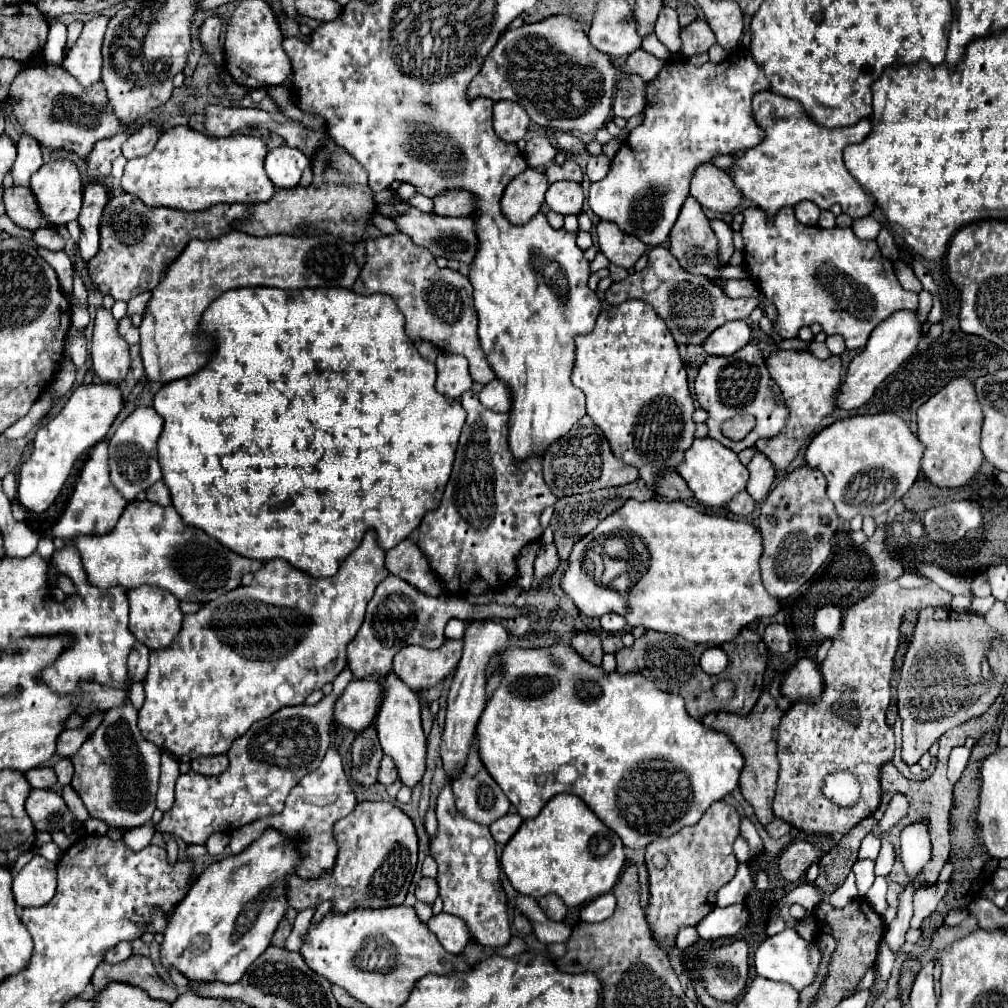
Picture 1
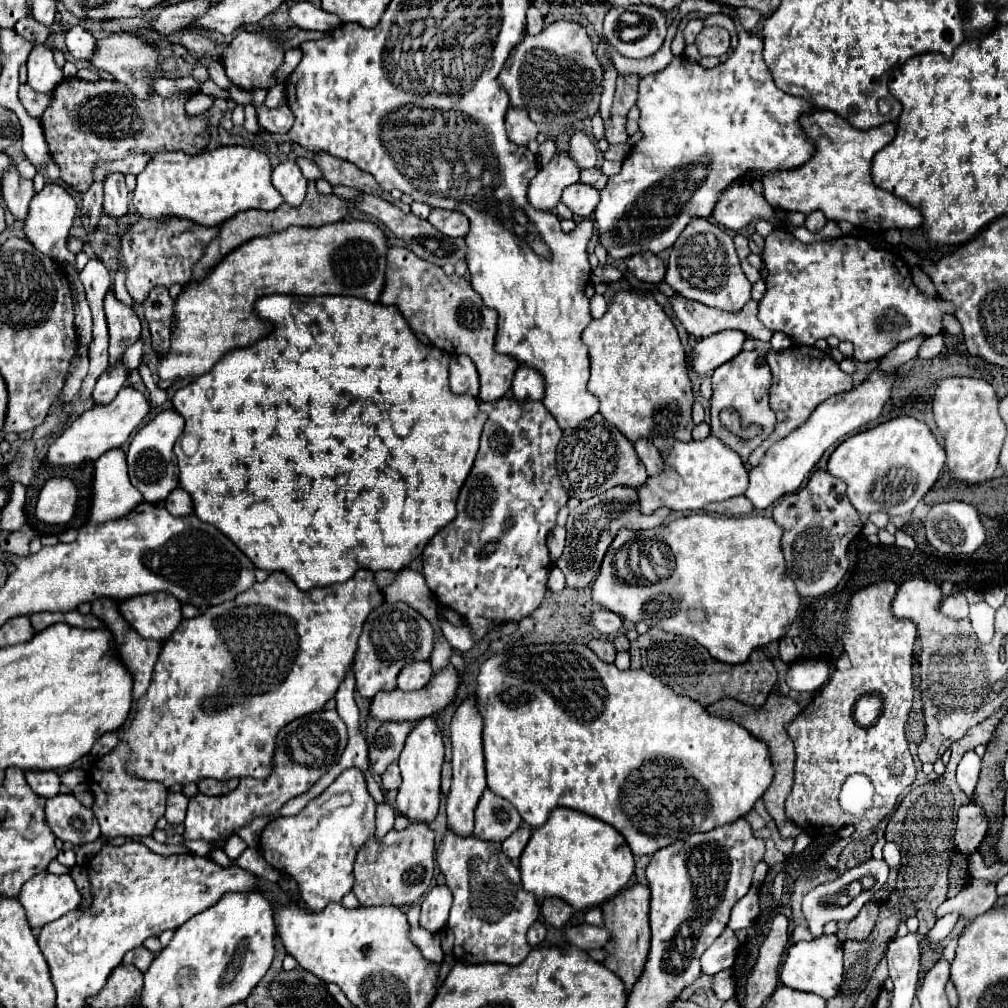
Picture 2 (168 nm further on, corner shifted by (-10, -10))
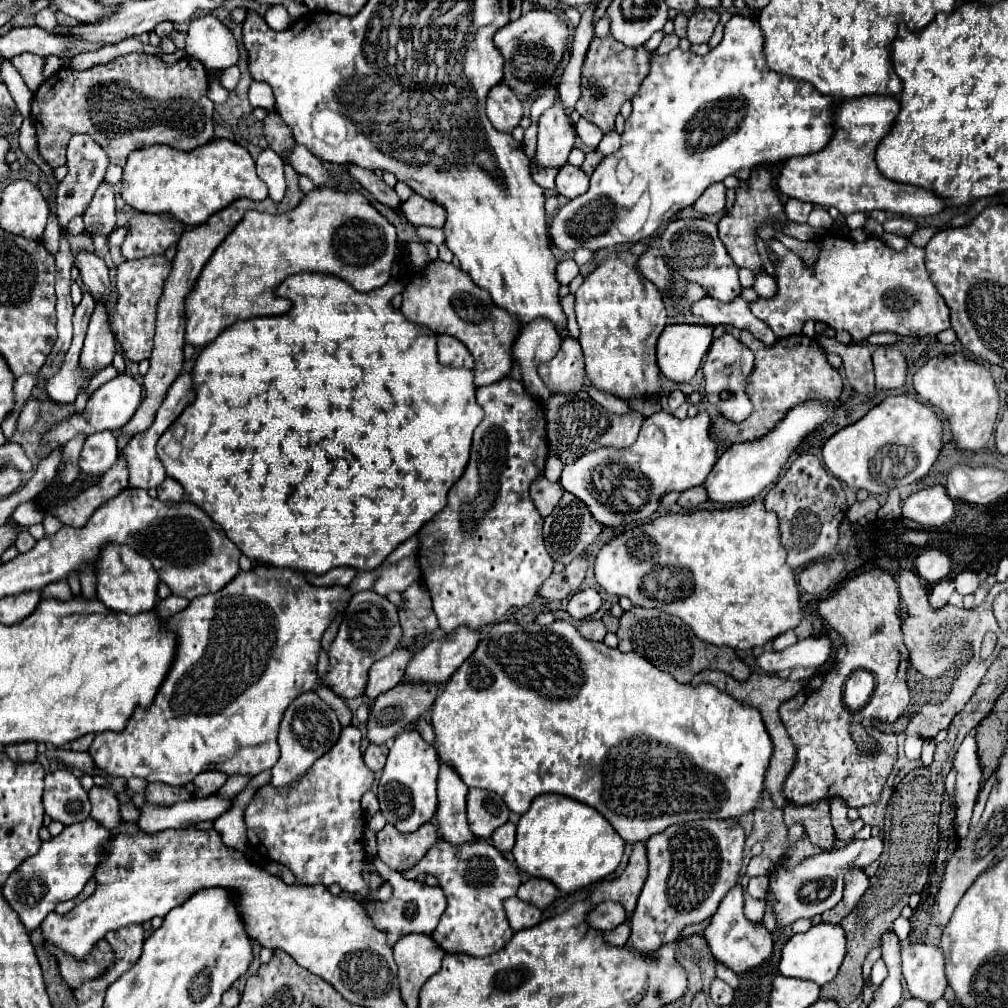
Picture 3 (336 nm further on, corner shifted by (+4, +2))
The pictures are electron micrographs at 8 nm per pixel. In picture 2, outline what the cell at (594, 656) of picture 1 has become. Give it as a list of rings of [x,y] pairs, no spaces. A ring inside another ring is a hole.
[[[592,639],[592,641],[588,643],[588,647],[598,655],[598,659],[602,659],[602,661],[606,661],[606,663],[614,663],[614,655],[616,655],[616,651],[614,651],[612,641]]]

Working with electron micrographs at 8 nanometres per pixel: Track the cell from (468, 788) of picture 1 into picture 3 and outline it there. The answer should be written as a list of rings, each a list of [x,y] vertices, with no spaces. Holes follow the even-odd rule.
[[[470,789],[466,807],[470,829],[478,839],[488,839],[500,825],[508,821],[510,815],[506,803],[496,793],[484,789]]]

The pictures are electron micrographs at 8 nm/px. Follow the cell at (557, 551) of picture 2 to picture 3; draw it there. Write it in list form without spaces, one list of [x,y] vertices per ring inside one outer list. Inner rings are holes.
[[[544,475],[534,479],[530,485],[530,497],[532,497],[532,501],[534,501],[534,505],[542,517],[552,513],[552,509],[560,501],[562,493],[564,493],[564,487],[558,481],[556,483],[548,481]]]

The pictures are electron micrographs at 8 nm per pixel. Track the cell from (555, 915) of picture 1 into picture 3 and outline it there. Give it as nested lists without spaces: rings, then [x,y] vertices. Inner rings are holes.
[[[530,877],[518,889],[518,897],[526,903],[536,905],[538,909],[546,909],[556,899],[556,895],[558,895],[556,885],[548,879],[538,879],[538,877]]]

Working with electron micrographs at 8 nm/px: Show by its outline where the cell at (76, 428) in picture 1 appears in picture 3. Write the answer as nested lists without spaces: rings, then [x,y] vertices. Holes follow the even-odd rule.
[[[118,375],[114,377],[112,381],[104,383],[90,399],[88,399],[88,405],[84,409],[82,415],[72,415],[68,421],[62,421],[60,425],[56,425],[50,433],[48,433],[48,441],[60,441],[60,443],[68,443],[74,435],[78,433],[96,433],[96,431],[104,431],[104,429],[110,429],[110,431],[118,431],[122,425],[126,425],[134,411],[138,409],[142,401],[142,387],[140,383],[130,377],[130,375]]]

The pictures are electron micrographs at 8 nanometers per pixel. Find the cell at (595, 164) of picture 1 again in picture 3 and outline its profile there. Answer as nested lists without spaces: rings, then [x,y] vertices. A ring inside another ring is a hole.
[[[610,131],[608,135],[604,135],[604,139],[600,141],[600,145],[598,145],[598,153],[604,153],[604,157],[606,155],[610,155],[610,153],[616,153],[620,149],[620,135],[616,133],[616,131]]]

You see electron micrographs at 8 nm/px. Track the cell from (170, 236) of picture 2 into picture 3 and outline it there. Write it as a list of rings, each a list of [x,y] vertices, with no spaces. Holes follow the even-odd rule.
[[[136,213],[130,219],[130,229],[122,243],[122,255],[124,259],[162,255],[170,245],[178,243],[184,229],[186,227],[170,215]]]

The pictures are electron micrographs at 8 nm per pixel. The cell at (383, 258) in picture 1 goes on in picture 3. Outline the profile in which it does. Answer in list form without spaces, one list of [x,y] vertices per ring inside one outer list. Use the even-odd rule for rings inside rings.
[[[440,259],[432,261],[422,273],[414,275],[402,293],[402,313],[420,323],[434,333],[452,335],[470,349],[476,365],[474,365],[474,383],[476,387],[492,385],[504,379],[512,369],[512,345],[518,339],[522,325],[516,315],[510,315],[506,309],[494,305],[488,291],[476,287],[468,275],[454,267],[452,263],[444,263]]]

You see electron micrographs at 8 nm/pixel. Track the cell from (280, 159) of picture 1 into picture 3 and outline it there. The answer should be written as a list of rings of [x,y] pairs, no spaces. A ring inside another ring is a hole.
[[[264,149],[260,157],[256,159],[258,167],[258,177],[268,185],[270,189],[270,199],[280,203],[286,191],[286,179],[284,179],[284,161],[280,155],[272,149]]]

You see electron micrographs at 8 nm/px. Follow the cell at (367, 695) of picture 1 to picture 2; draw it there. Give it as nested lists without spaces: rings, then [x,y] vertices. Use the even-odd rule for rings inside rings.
[[[448,667],[446,671],[434,675],[430,679],[430,683],[420,689],[420,691],[402,691],[402,689],[394,689],[394,691],[380,691],[374,695],[374,699],[370,701],[370,711],[368,715],[380,723],[390,723],[390,721],[418,721],[418,719],[424,719],[426,715],[434,715],[436,711],[442,711],[450,705],[450,701],[454,699],[456,695],[456,687],[458,687],[458,677],[456,677],[456,671],[452,667]]]

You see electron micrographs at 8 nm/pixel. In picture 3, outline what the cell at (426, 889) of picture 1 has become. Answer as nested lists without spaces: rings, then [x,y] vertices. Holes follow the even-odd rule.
[[[377,856],[373,857],[372,863],[379,874],[384,874],[384,878],[388,880],[392,886],[392,897],[384,903],[372,903],[372,901],[366,901],[364,909],[366,909],[366,915],[370,917],[372,925],[378,929],[378,931],[384,931],[388,937],[386,937],[386,943],[390,947],[396,945],[396,941],[408,933],[424,933],[424,935],[432,935],[432,931],[436,929],[442,913],[446,911],[446,895],[440,887],[430,887],[426,883],[420,883],[420,881],[408,881],[404,879],[400,872],[391,870],[385,865]]]

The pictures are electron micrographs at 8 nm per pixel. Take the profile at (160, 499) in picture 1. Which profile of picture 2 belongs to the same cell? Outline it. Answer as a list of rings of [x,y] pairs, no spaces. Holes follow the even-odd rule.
[[[176,487],[168,499],[164,501],[166,509],[174,515],[174,517],[184,517],[192,513],[192,503],[190,503],[190,495],[186,495],[186,491],[182,491],[180,487]]]

